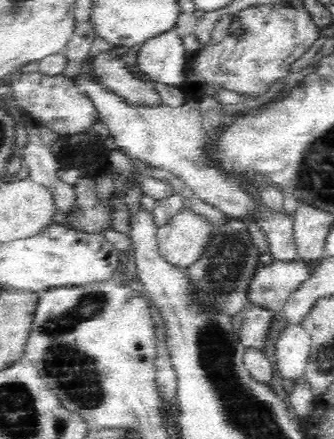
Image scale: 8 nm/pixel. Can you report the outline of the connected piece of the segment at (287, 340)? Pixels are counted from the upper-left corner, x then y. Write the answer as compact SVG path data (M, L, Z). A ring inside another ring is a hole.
M287 323L276 341L274 361L281 372L280 377L291 379L302 376L311 351L311 335L302 323Z

